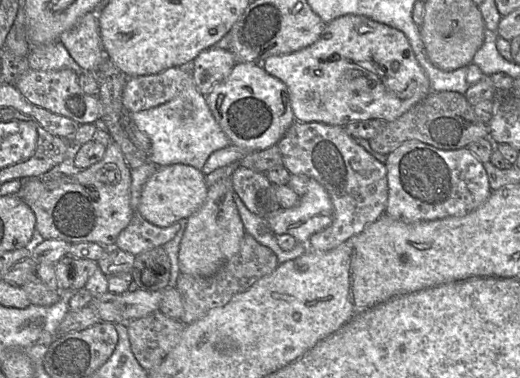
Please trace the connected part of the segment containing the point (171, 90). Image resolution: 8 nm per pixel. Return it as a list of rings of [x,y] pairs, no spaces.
[[[171,67],[165,71],[127,79],[122,103],[130,112],[146,111],[174,98],[184,87],[187,71]]]

